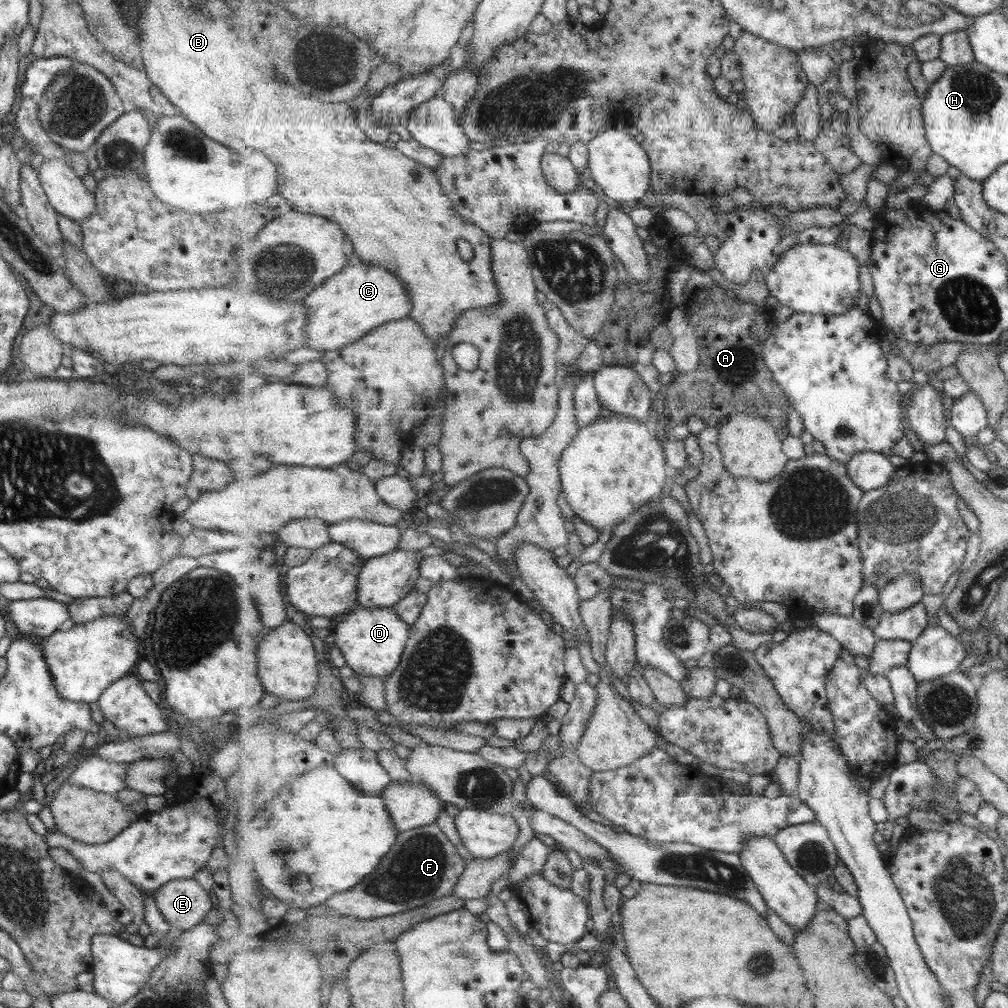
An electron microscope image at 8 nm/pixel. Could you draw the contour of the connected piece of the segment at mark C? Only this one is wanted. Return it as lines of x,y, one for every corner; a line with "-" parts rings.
359,261
310,292
305,301
309,309
307,347
323,352
340,350
358,342
375,328
407,317
413,310
408,288
397,275
381,266

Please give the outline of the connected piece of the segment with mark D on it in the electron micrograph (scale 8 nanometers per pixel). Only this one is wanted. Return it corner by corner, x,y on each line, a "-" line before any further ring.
360,607
349,612
336,625
336,641
344,654
346,666
350,667
356,676
388,677
401,662
403,652
410,639
411,626
394,611
393,607

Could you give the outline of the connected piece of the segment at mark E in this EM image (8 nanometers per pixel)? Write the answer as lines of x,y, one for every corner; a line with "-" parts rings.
192,878
167,881
158,886
151,895
161,916
171,928
181,930
201,923
206,912
211,910
214,899
211,893
203,890

